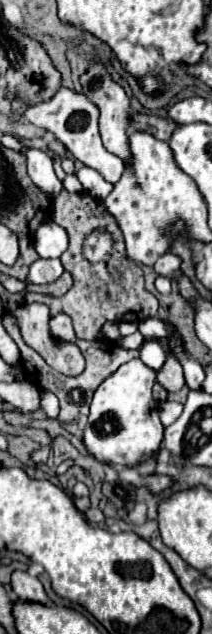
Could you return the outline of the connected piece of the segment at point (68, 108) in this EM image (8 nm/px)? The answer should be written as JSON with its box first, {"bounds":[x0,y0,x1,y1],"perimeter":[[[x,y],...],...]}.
{"bounds":[21,89,125,183],"perimeter":[[[59,89],[55,93],[55,97],[51,97],[49,101],[41,101],[37,105],[27,107],[21,113],[21,117],[37,127],[43,127],[43,129],[55,133],[55,137],[71,151],[71,155],[75,159],[79,159],[83,165],[99,171],[109,183],[117,183],[119,175],[123,175],[123,171],[125,171],[123,161],[119,157],[111,155],[101,143],[99,129],[97,129],[99,109],[83,93],[77,93],[73,89]]]}

